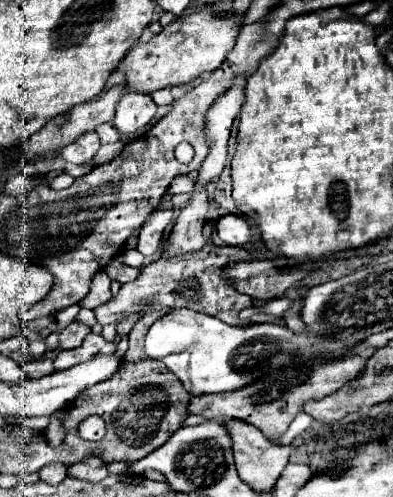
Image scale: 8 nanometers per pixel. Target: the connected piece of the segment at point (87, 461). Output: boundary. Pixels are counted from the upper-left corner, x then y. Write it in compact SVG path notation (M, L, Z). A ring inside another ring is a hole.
M85 457L83 461L69 467L69 477L83 481L101 481L109 475L105 463L99 457Z

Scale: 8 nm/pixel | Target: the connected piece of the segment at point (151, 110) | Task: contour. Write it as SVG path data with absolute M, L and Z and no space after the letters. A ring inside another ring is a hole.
M125 93L117 105L117 113L113 125L121 133L137 133L149 125L155 117L157 105L153 103L151 95L147 93Z

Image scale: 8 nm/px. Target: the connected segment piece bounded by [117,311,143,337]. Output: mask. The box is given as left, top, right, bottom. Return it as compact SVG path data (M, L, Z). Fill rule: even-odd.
M139 311L139 313L135 313L135 315L125 317L125 319L117 325L117 335L119 335L119 337L127 337L127 335L129 335L129 331L133 329L135 321L139 321L139 317L143 317L143 311Z

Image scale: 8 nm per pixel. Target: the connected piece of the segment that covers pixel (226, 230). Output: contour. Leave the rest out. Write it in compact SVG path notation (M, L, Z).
M227 213L227 215L219 217L217 223L215 223L215 231L225 245L233 245L233 247L235 245L245 245L251 237L247 221L239 215L233 215L233 213Z

